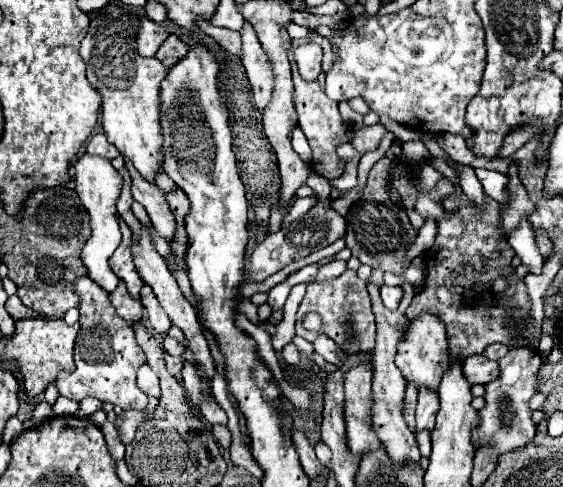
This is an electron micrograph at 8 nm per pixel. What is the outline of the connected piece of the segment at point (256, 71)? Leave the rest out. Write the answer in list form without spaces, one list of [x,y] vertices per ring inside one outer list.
[[[244,22],[244,28],[240,30],[240,34],[242,34],[242,52],[244,52],[242,64],[244,64],[248,80],[252,84],[256,108],[260,112],[264,112],[264,108],[268,106],[268,102],[272,98],[272,90],[274,90],[272,66],[268,62],[268,54],[264,52],[264,48],[258,42],[254,28],[248,22]]]

